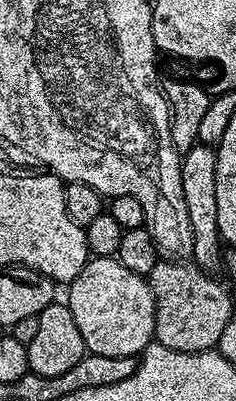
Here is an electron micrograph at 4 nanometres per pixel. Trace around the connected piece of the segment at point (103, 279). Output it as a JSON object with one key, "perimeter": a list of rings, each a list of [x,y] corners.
{"perimeter":[[[95,256],[89,259],[79,270],[79,274],[67,285],[67,303],[71,314],[75,317],[75,326],[79,326],[79,334],[83,334],[86,353],[107,354],[107,358],[123,358],[124,356],[140,357],[148,344],[154,343],[155,337],[155,298],[148,279],[135,270],[127,270],[123,262],[111,256]]]}

